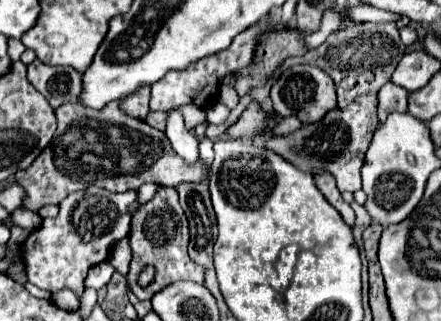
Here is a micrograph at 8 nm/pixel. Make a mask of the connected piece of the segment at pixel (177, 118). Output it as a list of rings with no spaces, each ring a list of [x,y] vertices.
[[[170,109],[168,111],[168,119],[166,119],[166,137],[172,143],[174,151],[186,159],[188,163],[198,161],[198,139],[192,131],[186,129],[184,125],[184,117],[178,109]]]

